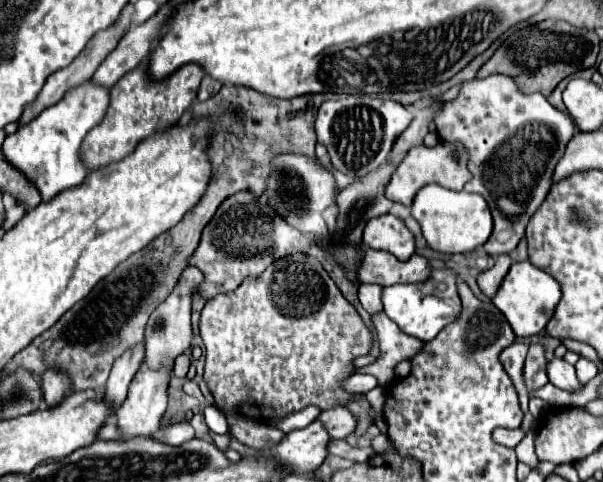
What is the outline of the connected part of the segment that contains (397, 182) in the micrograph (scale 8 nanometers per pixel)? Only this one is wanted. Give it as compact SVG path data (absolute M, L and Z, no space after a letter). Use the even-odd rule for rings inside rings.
M438 143L436 147L426 147L426 145L414 147L412 153L408 153L402 159L402 163L398 165L398 169L392 175L390 183L386 185L386 197L390 201L396 201L396 203L402 203L402 205L410 207L416 193L418 193L418 189L428 185L428 183L438 183L438 185L448 187L452 191L462 191L466 179L470 181L470 177L472 177L466 163L468 163L468 153L460 143L456 143L456 145ZM466 171L468 171L468 177L466 177Z

